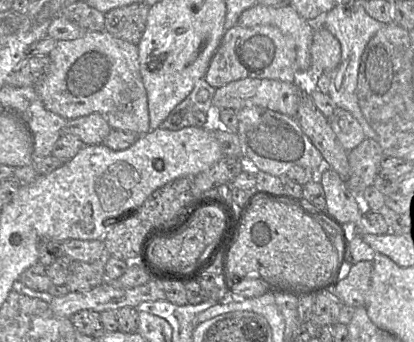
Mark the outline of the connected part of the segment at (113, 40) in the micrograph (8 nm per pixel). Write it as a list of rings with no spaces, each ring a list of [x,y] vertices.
[[[105,30],[86,32],[75,40],[57,41],[49,58],[48,72],[35,85],[36,92],[47,110],[66,120],[98,113],[108,122],[112,130],[130,132],[137,136],[142,136],[151,130],[148,97],[140,73],[137,45],[118,39]]]

